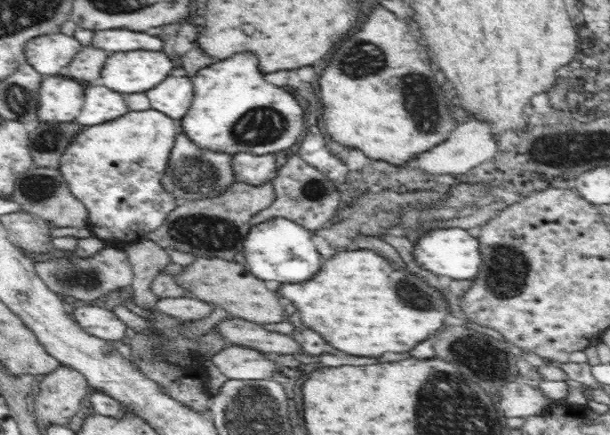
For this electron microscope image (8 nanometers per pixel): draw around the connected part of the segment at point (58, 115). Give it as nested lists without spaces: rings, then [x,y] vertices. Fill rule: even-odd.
[[[64,74],[44,77],[37,99],[37,121],[63,123],[76,119],[83,107],[85,85]]]

